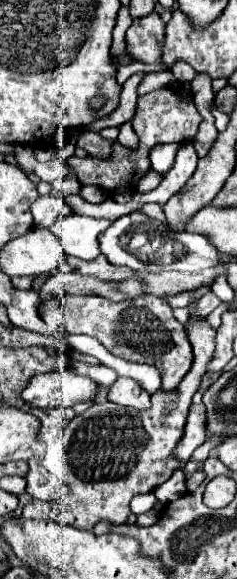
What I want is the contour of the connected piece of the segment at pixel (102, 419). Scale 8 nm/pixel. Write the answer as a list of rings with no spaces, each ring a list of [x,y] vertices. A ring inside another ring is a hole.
[[[190,320],[190,324],[188,324],[188,340],[190,340],[190,344],[194,348],[194,366],[192,366],[190,374],[186,374],[182,386],[178,386],[178,390],[174,390],[174,394],[164,392],[164,390],[156,392],[152,396],[152,408],[150,410],[134,410],[134,408],[118,406],[114,402],[94,404],[84,414],[76,416],[70,422],[70,426],[66,426],[66,430],[64,430],[62,436],[46,442],[46,446],[52,448],[52,450],[46,450],[44,468],[48,472],[52,472],[54,476],[60,476],[60,478],[66,480],[66,466],[68,466],[68,470],[70,470],[68,482],[70,482],[70,490],[72,492],[70,492],[70,498],[64,500],[64,502],[40,502],[40,500],[32,500],[32,502],[28,502],[24,506],[22,516],[24,518],[30,518],[30,520],[54,520],[54,522],[68,524],[68,526],[82,528],[82,530],[92,530],[94,524],[100,522],[100,520],[110,520],[110,522],[116,522],[116,524],[124,524],[128,520],[128,516],[130,516],[130,500],[136,494],[154,492],[160,484],[164,484],[166,480],[170,480],[170,476],[172,476],[174,470],[184,468],[186,462],[182,462],[182,460],[178,460],[174,456],[174,446],[182,438],[186,416],[188,416],[188,408],[192,404],[192,396],[196,394],[198,384],[200,384],[200,378],[206,372],[210,352],[214,352],[214,336],[216,336],[216,332],[208,326],[206,320],[202,320],[202,322]],[[54,454],[66,454],[64,460],[58,456],[58,462],[62,462],[62,464],[56,462]]]

